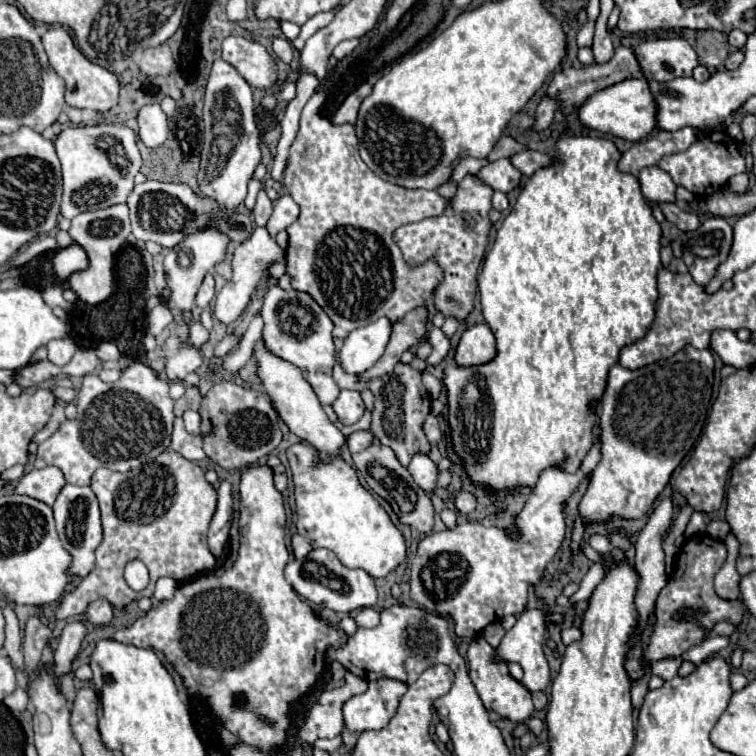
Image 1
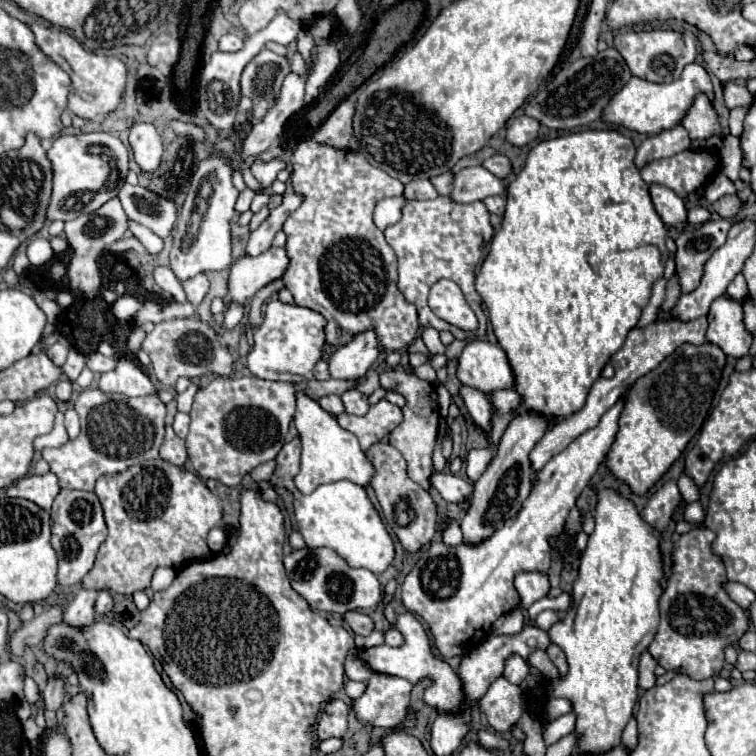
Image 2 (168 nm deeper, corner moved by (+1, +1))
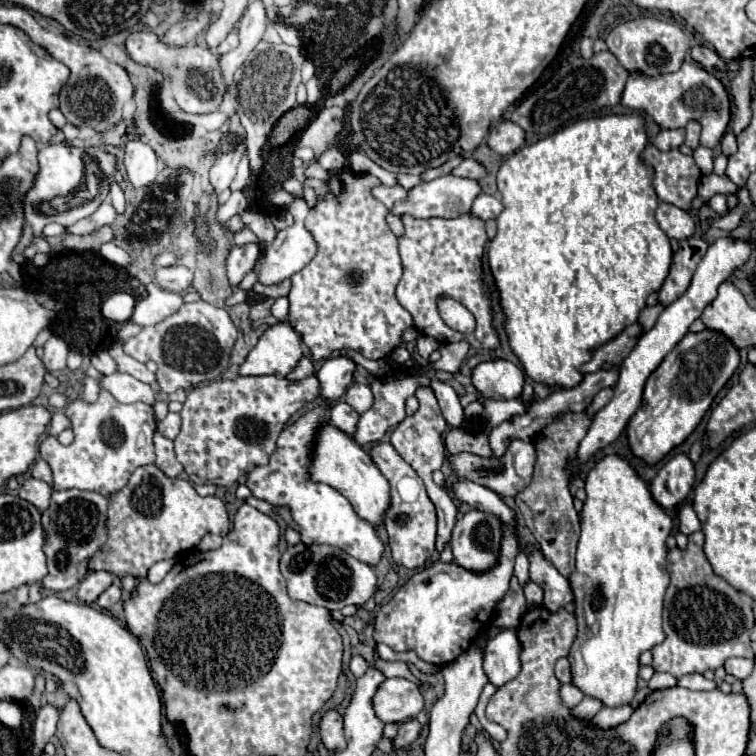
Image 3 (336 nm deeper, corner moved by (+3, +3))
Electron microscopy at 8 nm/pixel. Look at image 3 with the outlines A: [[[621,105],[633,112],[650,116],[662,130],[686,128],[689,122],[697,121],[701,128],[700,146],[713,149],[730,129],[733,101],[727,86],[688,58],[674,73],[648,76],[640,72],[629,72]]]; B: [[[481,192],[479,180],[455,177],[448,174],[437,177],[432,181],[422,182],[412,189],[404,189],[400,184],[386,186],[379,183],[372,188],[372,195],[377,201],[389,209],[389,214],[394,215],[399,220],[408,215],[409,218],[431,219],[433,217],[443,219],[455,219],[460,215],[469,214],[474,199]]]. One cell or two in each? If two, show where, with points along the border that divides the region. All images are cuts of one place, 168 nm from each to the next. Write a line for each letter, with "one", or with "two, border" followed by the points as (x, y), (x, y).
A: one
B: two, border (407, 190), (404, 198), (397, 200), (391, 206), (391, 210)

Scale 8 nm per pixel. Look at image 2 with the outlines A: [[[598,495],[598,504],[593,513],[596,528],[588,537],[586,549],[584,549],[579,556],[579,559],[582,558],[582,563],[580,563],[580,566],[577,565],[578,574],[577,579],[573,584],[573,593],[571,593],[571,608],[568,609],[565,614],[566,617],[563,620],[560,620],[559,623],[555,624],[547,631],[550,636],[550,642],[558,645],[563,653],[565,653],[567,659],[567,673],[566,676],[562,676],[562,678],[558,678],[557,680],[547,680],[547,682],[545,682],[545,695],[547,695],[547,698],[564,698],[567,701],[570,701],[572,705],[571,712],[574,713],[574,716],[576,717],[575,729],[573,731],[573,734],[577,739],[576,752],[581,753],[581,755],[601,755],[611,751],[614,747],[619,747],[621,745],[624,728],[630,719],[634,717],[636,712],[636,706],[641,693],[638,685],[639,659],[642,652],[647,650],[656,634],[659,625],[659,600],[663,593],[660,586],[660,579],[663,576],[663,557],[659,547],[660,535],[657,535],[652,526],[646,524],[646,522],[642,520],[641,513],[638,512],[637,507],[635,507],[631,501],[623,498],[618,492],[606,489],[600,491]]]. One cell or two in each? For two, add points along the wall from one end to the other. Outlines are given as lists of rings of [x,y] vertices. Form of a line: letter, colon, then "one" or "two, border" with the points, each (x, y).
A: one

